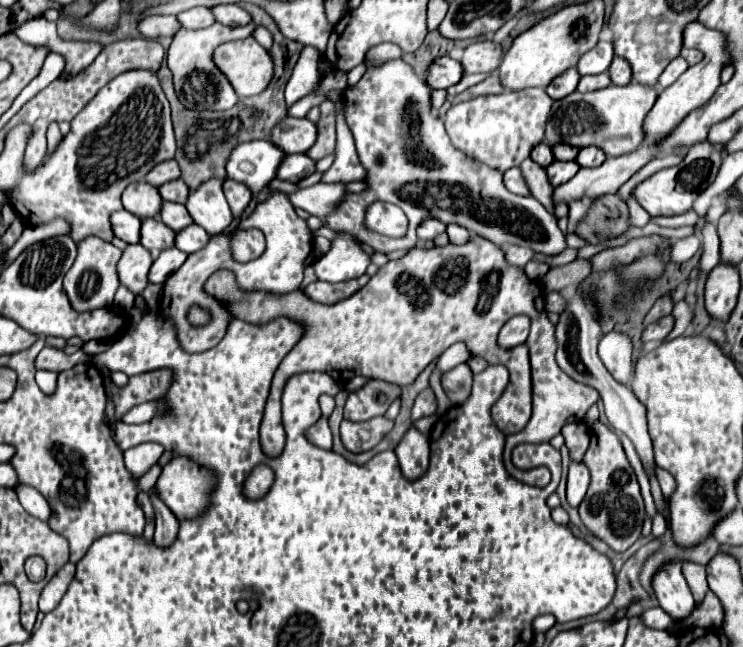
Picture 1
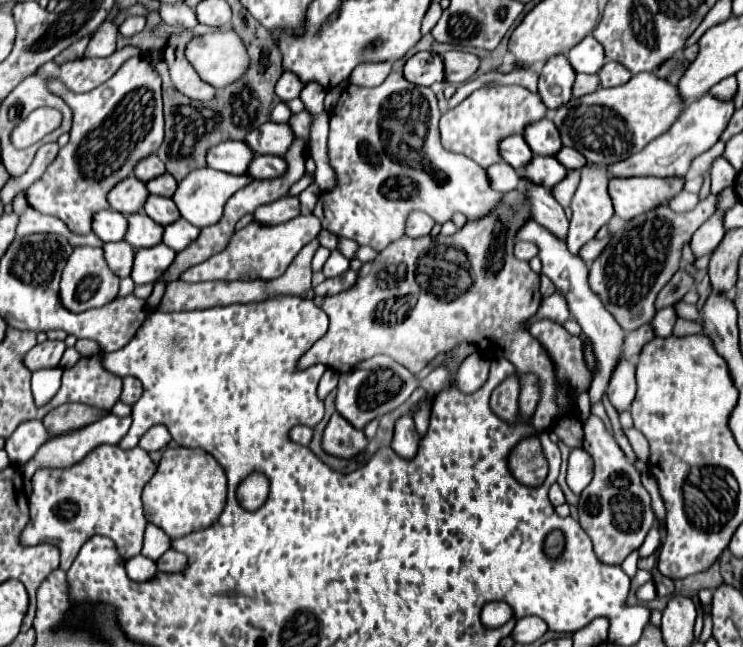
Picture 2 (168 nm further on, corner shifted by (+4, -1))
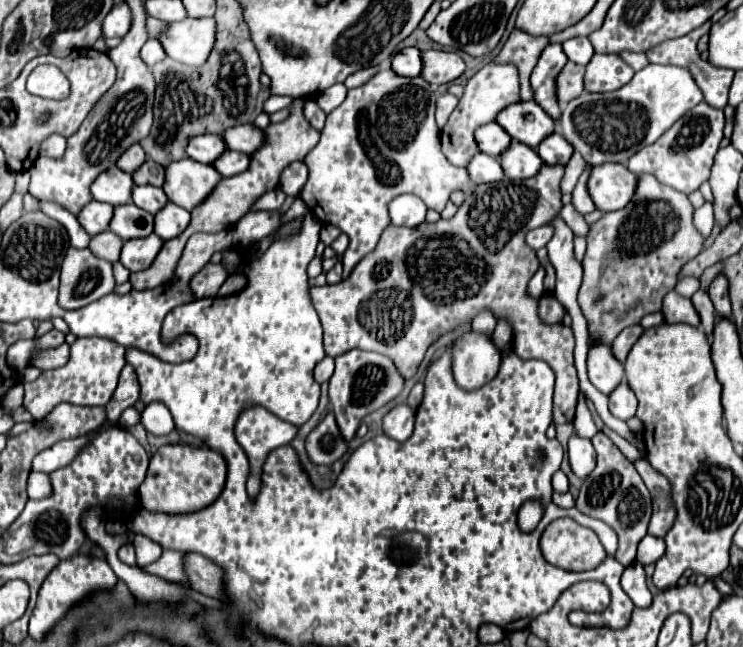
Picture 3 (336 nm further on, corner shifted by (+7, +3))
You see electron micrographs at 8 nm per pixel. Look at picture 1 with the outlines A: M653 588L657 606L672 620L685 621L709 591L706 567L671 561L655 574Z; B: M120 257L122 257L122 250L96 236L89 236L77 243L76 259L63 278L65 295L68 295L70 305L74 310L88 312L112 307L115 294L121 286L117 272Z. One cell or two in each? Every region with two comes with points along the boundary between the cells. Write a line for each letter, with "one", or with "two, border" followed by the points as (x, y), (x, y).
A: two, border (682, 564), (680, 566), (681, 572), (697, 604)
B: one

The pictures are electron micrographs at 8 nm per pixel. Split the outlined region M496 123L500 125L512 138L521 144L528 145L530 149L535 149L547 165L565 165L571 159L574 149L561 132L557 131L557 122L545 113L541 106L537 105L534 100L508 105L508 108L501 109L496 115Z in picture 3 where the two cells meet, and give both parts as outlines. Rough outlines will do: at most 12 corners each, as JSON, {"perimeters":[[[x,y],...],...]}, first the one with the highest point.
{"perimeters":[[[534,100],[508,105],[496,123],[530,149],[557,131]],[[561,132],[537,146],[547,165],[565,165],[574,149]]]}

